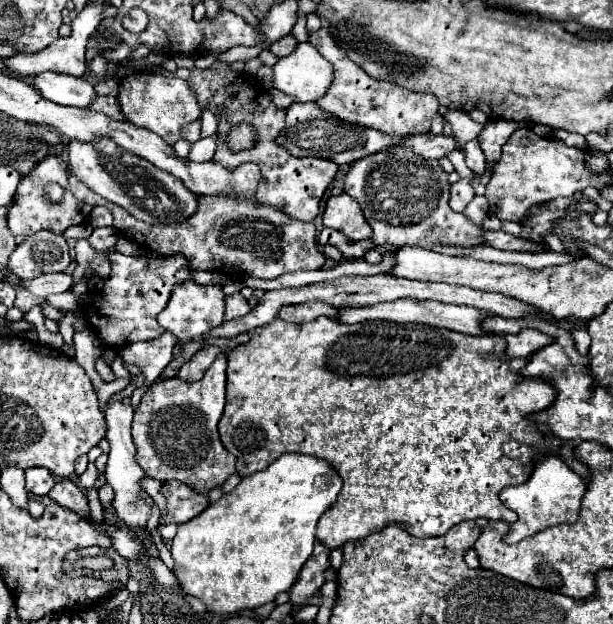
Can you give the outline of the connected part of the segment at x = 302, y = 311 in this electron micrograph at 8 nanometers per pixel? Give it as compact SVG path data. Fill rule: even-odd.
M300 303L300 305L286 305L278 313L280 319L292 321L292 323L306 323L306 321L312 321L320 315L334 319L334 317L338 317L338 309L330 307L328 303Z

